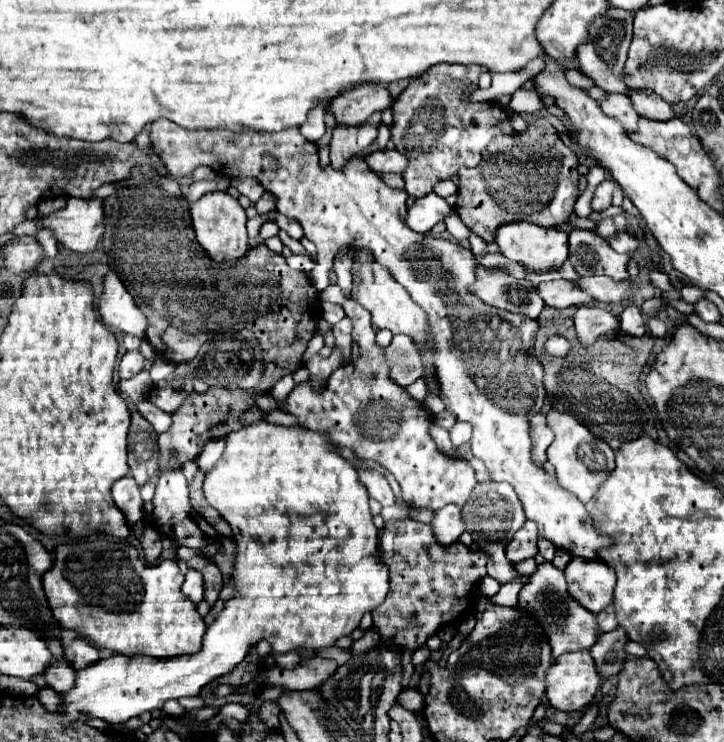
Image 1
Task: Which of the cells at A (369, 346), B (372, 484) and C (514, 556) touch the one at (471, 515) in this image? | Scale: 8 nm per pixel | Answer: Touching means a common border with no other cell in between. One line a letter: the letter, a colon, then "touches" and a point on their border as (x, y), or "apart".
A: touches (469, 495)
B: apart
C: touches (506, 555)

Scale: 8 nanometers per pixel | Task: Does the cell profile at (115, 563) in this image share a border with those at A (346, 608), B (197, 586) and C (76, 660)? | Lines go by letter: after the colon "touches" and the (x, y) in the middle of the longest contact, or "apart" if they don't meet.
A: touches (164, 657)
B: touches (185, 595)
C: touches (87, 640)

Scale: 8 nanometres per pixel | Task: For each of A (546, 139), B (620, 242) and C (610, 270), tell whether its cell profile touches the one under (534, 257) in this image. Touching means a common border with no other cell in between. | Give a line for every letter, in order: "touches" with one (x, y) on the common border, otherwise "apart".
A: touches (527, 221)
B: apart
C: touches (568, 245)

